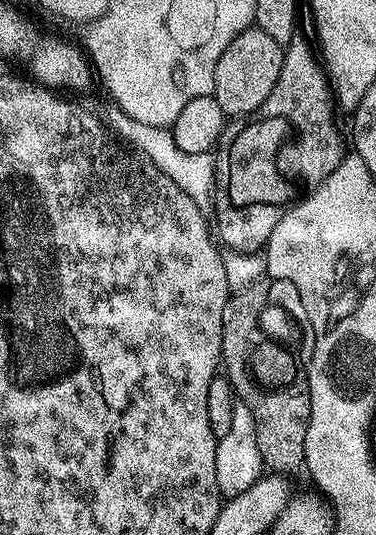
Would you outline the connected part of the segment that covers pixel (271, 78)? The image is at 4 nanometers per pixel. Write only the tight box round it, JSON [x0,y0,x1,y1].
[214,25,283,117]

